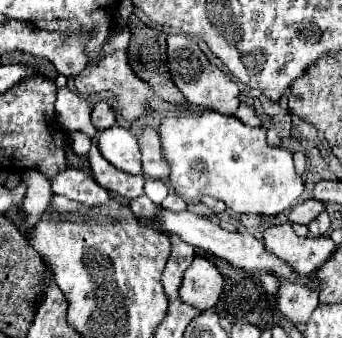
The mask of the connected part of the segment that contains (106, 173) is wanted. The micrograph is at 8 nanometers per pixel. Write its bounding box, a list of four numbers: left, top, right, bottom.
[87,139,143,199]

